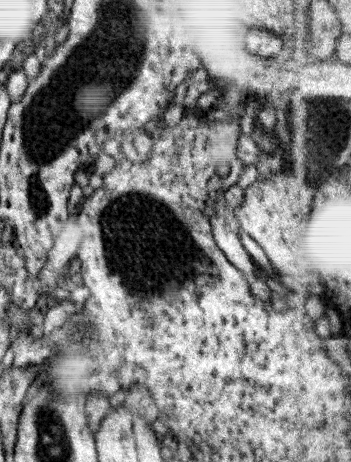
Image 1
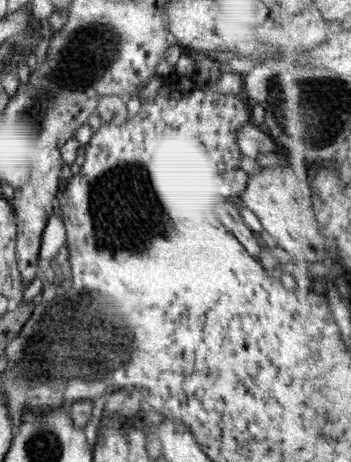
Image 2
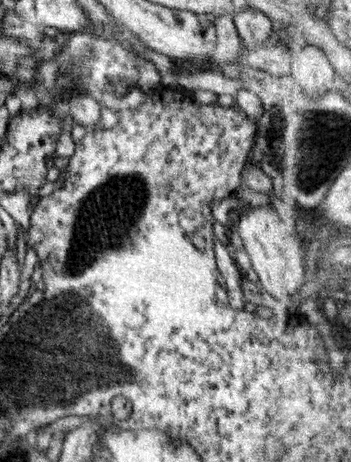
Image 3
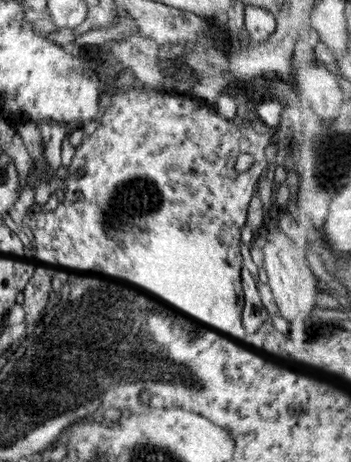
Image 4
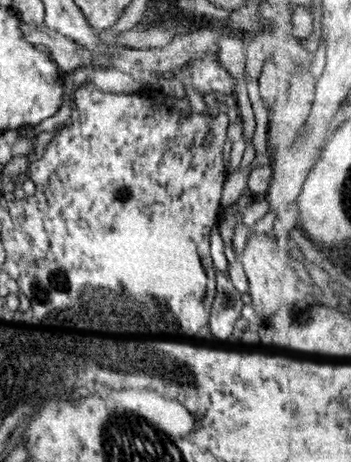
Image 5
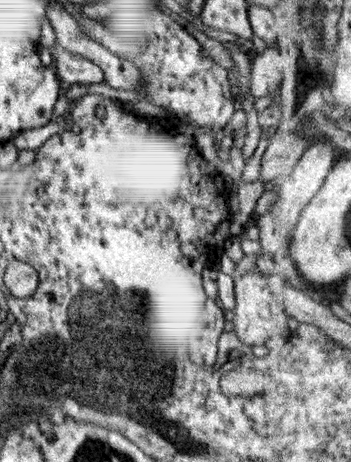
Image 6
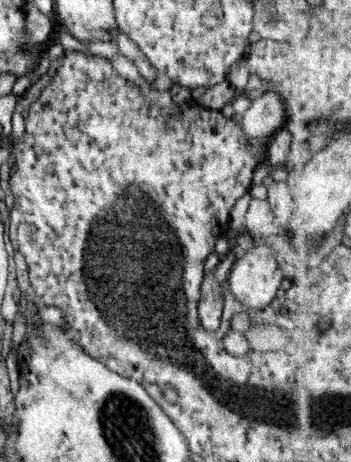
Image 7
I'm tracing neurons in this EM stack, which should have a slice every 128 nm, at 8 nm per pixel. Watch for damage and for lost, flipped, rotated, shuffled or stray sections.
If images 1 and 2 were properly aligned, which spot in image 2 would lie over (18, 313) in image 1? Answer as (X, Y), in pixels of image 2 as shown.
(14, 302)

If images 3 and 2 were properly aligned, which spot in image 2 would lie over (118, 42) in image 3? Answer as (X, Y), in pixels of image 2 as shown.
(120, 27)

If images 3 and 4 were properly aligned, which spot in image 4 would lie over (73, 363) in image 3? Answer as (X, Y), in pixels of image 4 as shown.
(106, 360)

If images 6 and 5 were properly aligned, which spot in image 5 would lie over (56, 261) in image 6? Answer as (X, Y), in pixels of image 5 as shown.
(60, 247)

